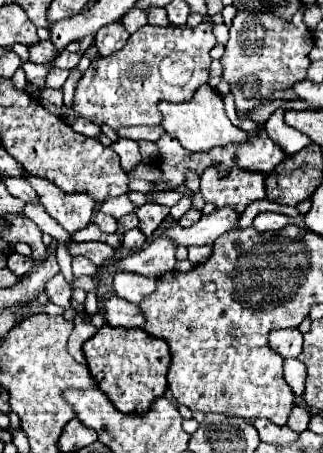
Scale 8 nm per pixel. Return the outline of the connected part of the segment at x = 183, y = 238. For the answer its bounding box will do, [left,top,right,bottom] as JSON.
[162,207,240,247]

